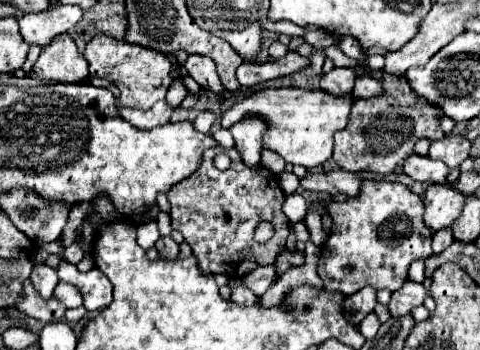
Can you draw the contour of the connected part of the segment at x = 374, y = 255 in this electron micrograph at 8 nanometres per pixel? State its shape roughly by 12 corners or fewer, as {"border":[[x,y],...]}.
{"border":[[363,180],[331,202],[327,290],[395,292],[433,254],[423,202]]}

